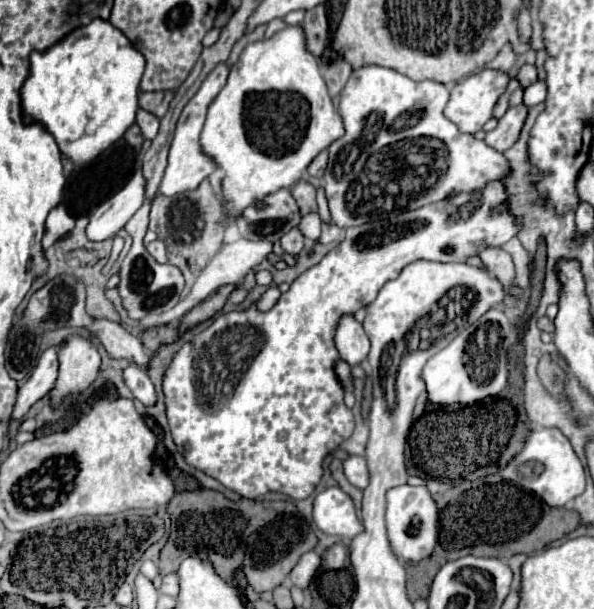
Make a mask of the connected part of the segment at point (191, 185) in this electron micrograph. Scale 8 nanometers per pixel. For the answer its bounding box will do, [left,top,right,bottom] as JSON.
[159,62,229,196]

